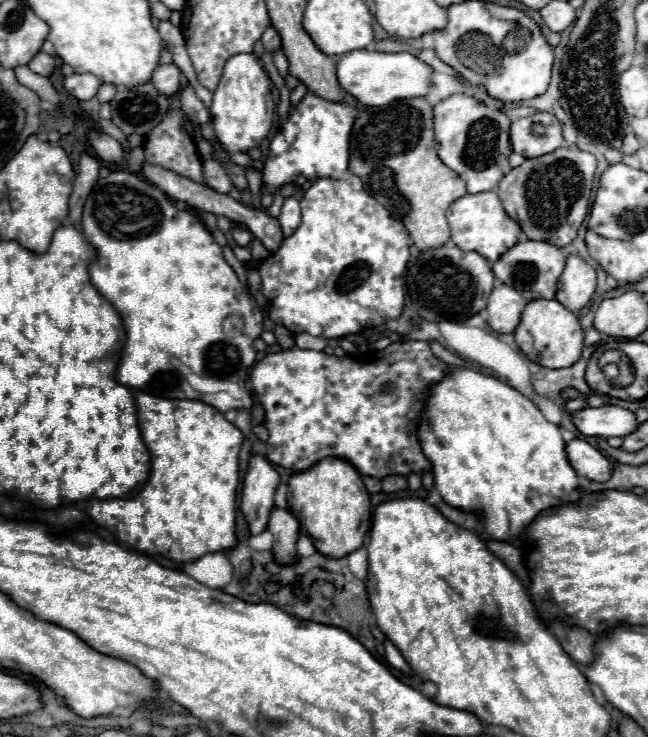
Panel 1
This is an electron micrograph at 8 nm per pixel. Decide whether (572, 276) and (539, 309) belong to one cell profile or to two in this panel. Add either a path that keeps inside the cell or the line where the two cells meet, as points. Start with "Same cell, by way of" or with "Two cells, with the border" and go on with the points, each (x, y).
Two cells, with the border (556, 299), (561, 304), (563, 304), (565, 308), (568, 308), (569, 310), (572, 310), (574, 313), (577, 314)

